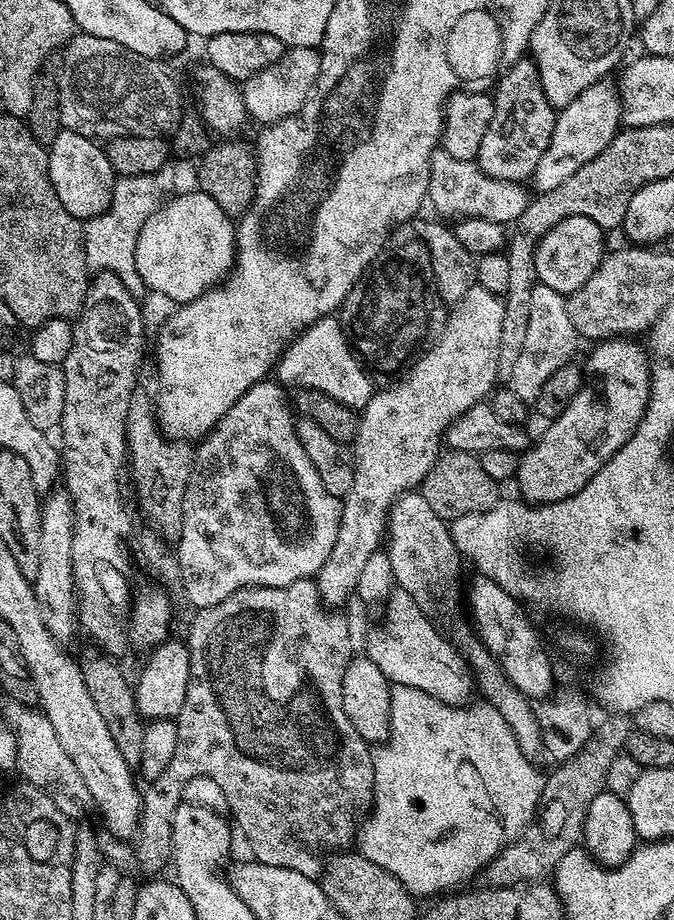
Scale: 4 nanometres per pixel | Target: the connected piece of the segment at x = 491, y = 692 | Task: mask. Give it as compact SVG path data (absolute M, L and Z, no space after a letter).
M409 490L392 503L386 528L390 533L386 551L393 566L395 583L408 592L410 598L414 598L422 614L428 616L428 619L455 644L456 651L467 660L478 685L478 692L480 690L486 703L494 706L494 710L498 710L502 718L506 718L506 726L514 734L514 742L518 742L518 750L522 750L522 754L526 754L526 758L533 762L545 759L542 730L538 730L533 701L513 686L501 668L499 659L489 652L487 645L478 635L469 613L464 613L466 580L464 584L464 576L460 573L462 557L456 549L449 521L434 514L433 508L419 491Z

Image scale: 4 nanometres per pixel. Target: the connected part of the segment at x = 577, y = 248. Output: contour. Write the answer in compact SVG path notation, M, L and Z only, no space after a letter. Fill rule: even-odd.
M570 217L558 223L537 246L534 263L537 266L539 283L563 294L577 292L592 277L594 270L598 270L600 259L606 255L604 237L605 230L590 217Z

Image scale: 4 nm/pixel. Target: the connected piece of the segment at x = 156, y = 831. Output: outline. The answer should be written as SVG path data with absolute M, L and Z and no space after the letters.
M309 578L306 580L299 580L294 582L290 586L282 586L281 588L239 588L234 594L230 594L230 598L226 598L222 602L218 602L213 608L202 608L195 613L196 621L192 624L192 640L196 643L197 652L194 652L194 656L201 660L204 665L201 666L200 672L204 677L201 680L193 679L190 684L190 690L186 694L184 699L184 705L180 711L179 717L176 720L176 729L178 730L178 746L174 750L174 758L170 758L170 766L166 766L166 770L162 770L162 774L158 774L158 778L147 781L146 787L142 792L142 805L140 812L140 826L138 829L139 839L135 841L136 844L136 860L145 868L146 871L152 872L148 874L156 874L160 867L164 863L169 863L172 860L172 815L174 810L182 802L182 797L185 795L186 789L191 785L192 779L195 776L212 776L214 782L218 782L218 786L222 786L222 794L226 794L226 800L228 802L228 812L230 813L231 819L234 821L235 827L244 835L244 840L248 843L248 848L250 851L251 859L257 860L260 864L266 864L268 866L282 866L283 868L293 867L294 860L292 860L292 848L332 848L328 850L340 850L345 846L351 845L353 843L354 837L358 832L358 821L361 819L362 813L372 804L372 794L376 787L374 782L374 752L370 747L369 741L365 740L363 736L360 735L360 731L352 725L350 718L346 714L346 710L342 706L342 678L346 674L346 666L351 662L354 649L352 649L352 636L348 633L348 624L344 620L339 620L336 616L327 616L326 605L320 598L320 592L316 588L315 579Z

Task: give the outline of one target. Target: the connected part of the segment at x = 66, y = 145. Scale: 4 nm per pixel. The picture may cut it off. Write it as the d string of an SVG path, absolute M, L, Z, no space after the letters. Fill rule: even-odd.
M61 130L48 148L48 173L54 194L58 194L58 202L81 222L108 209L118 179L108 161L107 151L96 144L99 143L91 136Z

